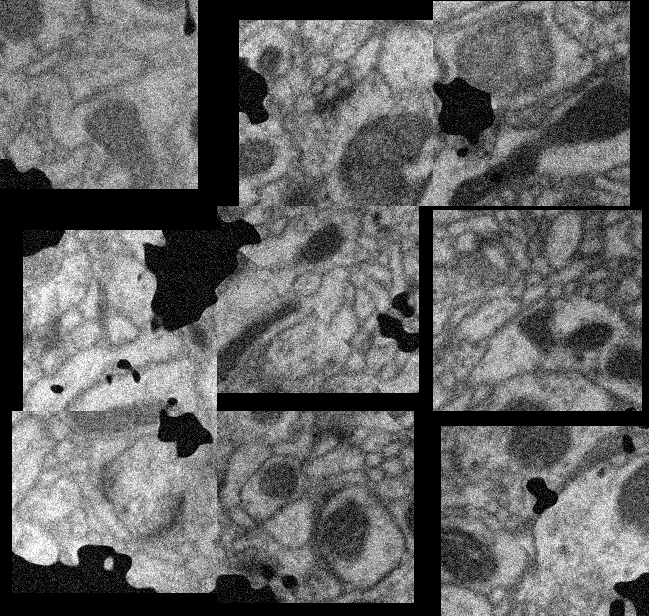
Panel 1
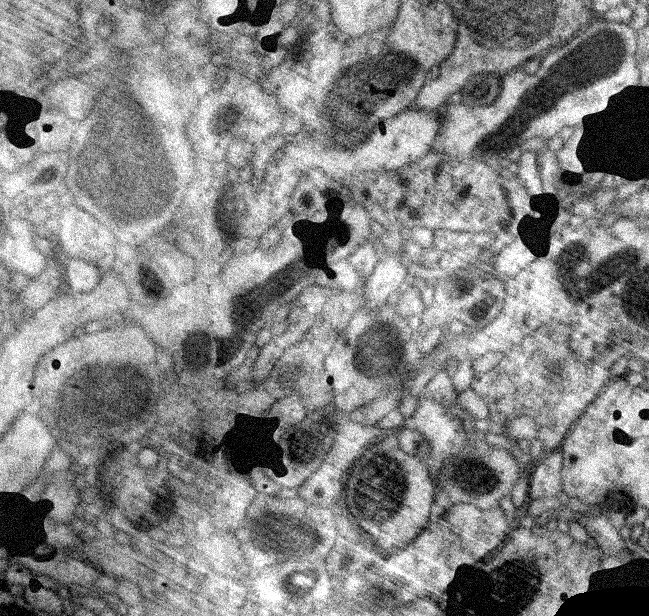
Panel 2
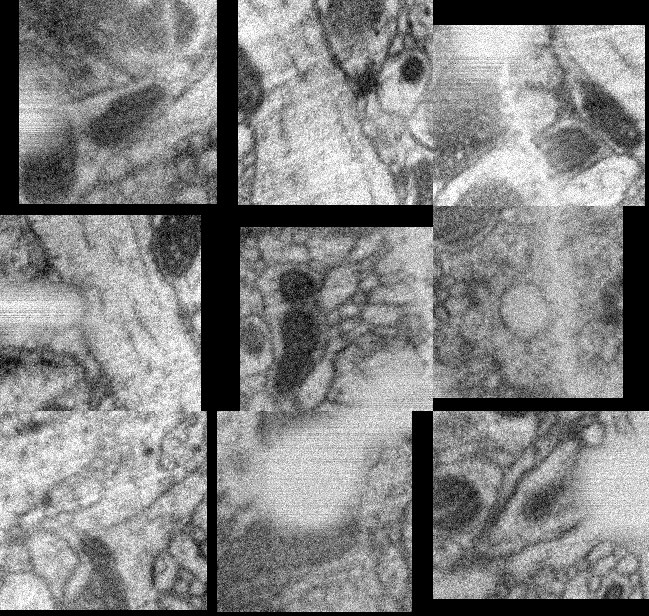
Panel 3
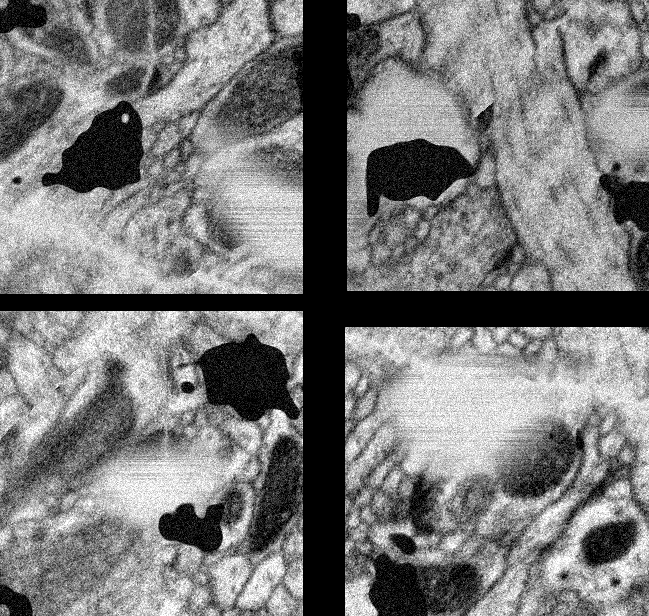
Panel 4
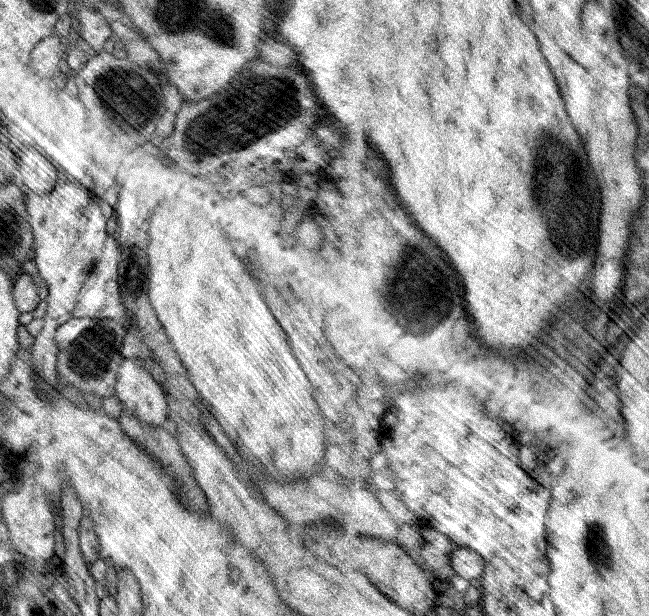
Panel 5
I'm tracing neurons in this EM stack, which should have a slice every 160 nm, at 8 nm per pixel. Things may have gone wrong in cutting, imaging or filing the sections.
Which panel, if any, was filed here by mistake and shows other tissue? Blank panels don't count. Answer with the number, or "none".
5

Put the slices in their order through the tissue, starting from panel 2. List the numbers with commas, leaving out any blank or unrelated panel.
2, 1, 4, 3

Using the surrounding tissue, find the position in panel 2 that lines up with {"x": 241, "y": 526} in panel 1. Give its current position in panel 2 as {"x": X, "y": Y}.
{"x": 271, "y": 500}

